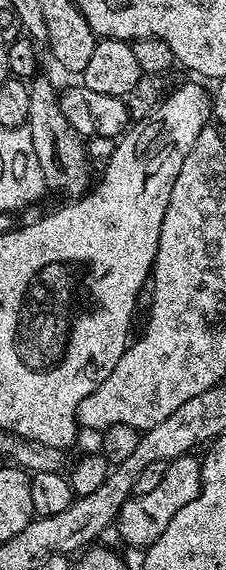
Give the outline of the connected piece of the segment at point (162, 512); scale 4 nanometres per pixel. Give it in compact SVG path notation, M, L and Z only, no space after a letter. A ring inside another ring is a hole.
M185 455L167 462L158 487L154 487L154 491L150 491L146 495L132 496L122 507L118 518L118 529L120 525L120 537L124 540L125 546L147 547L153 545L158 539L158 535L162 535L162 531L166 531L170 519L174 519L174 515L178 515L178 511L182 511L182 507L186 507L186 503L190 503L200 494L201 462L197 458L195 461L194 458L195 456Z

